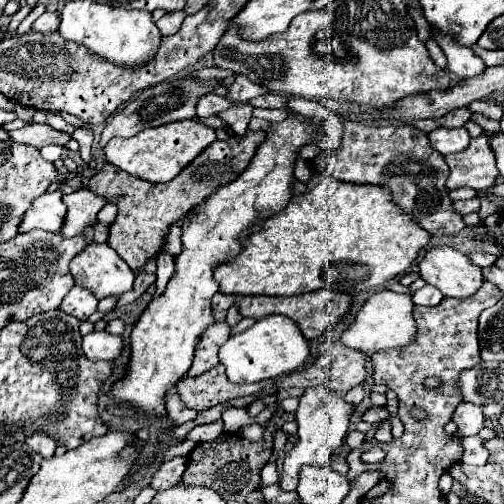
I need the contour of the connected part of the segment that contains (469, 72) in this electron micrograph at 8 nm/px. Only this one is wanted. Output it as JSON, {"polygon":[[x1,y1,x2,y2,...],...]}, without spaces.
{"polygon":[[435,33,435,37,447,57,447,69,451,73,459,75,461,79,471,79,471,77,481,75,487,69,483,61,471,49,463,49,461,45,455,45,451,37,439,37,439,33]]}

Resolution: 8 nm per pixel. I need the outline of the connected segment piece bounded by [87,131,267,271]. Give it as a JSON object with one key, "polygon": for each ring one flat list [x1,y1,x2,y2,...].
{"polygon":[[247,131,243,137,233,135,227,141,215,141,199,157,195,157,173,181,167,183,149,183,117,169,111,163,105,163,89,179,87,187,91,193,97,193,107,199,107,203,115,203,119,207,115,223,109,225,107,245,113,247,133,271,141,269,149,257,161,251,169,225,193,207,197,207,199,201,203,203,221,185,235,181,243,173,243,169,247,169,265,137,267,135,263,131]]}

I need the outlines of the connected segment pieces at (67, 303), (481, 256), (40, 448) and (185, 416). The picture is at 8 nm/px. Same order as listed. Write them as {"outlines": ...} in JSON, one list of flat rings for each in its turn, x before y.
{"outlines":[[[75,285,63,299,61,309,69,315,75,315,77,319,85,321,89,315,93,315,97,311,97,297,93,293,89,293,89,289]],[[469,253,469,259,471,259,471,263,479,265,479,267,491,267,497,257,491,253]],[[33,433,29,439,27,439,27,445,37,451,43,459,51,459,55,455,55,441,51,437,47,437,45,433]],[[171,389,171,393,167,395,167,415,169,415,169,419,171,419,175,425,183,425,183,423,187,423,187,421,193,421,193,419,199,415,199,411,185,407,185,405,179,401,175,389]]]}

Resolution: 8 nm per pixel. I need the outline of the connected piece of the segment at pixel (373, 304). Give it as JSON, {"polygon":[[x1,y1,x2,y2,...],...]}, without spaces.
{"polygon":[[389,289,379,291,367,299,361,307,355,323,341,335,341,341,365,355,373,355,387,349,401,349,417,339,417,323,413,319,413,297,405,293,393,293]]}

